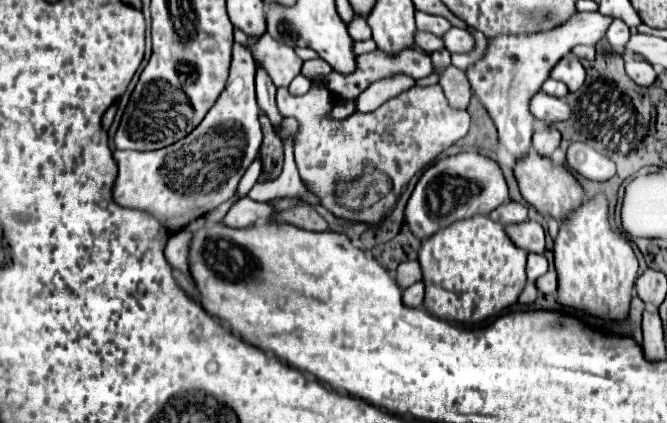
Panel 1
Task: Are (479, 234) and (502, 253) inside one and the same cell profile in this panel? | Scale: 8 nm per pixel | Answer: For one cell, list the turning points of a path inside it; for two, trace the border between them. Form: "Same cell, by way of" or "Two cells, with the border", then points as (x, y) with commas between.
Same cell, by way of (497, 233), (499, 248)

